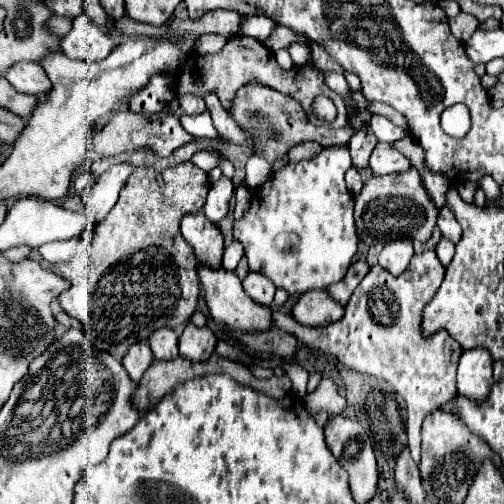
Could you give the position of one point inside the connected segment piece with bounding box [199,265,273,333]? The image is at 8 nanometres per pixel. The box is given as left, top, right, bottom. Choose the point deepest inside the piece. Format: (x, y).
(228, 304)

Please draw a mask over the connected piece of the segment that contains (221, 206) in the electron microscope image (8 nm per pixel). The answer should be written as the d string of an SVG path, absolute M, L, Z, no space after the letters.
M221 177L219 181L215 181L209 189L209 195L207 195L207 203L203 207L203 213L209 221L215 221L219 223L227 211L229 211L229 201L231 201L231 195L233 195L233 183L229 177Z

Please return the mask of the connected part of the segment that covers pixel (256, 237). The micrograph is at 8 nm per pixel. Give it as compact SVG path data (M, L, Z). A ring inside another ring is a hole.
M329 147L311 159L285 163L271 173L271 177L253 193L253 201L245 215L233 225L233 237L243 243L251 271L267 275L275 287L287 289L289 295L325 289L345 277L359 243L353 223L353 195L345 187L345 171L349 167L349 151L345 147Z

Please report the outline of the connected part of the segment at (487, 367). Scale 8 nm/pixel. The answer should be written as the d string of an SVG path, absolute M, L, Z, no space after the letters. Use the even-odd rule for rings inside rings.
M483 347L463 351L457 367L457 389L471 401L483 401L493 385L491 355Z

